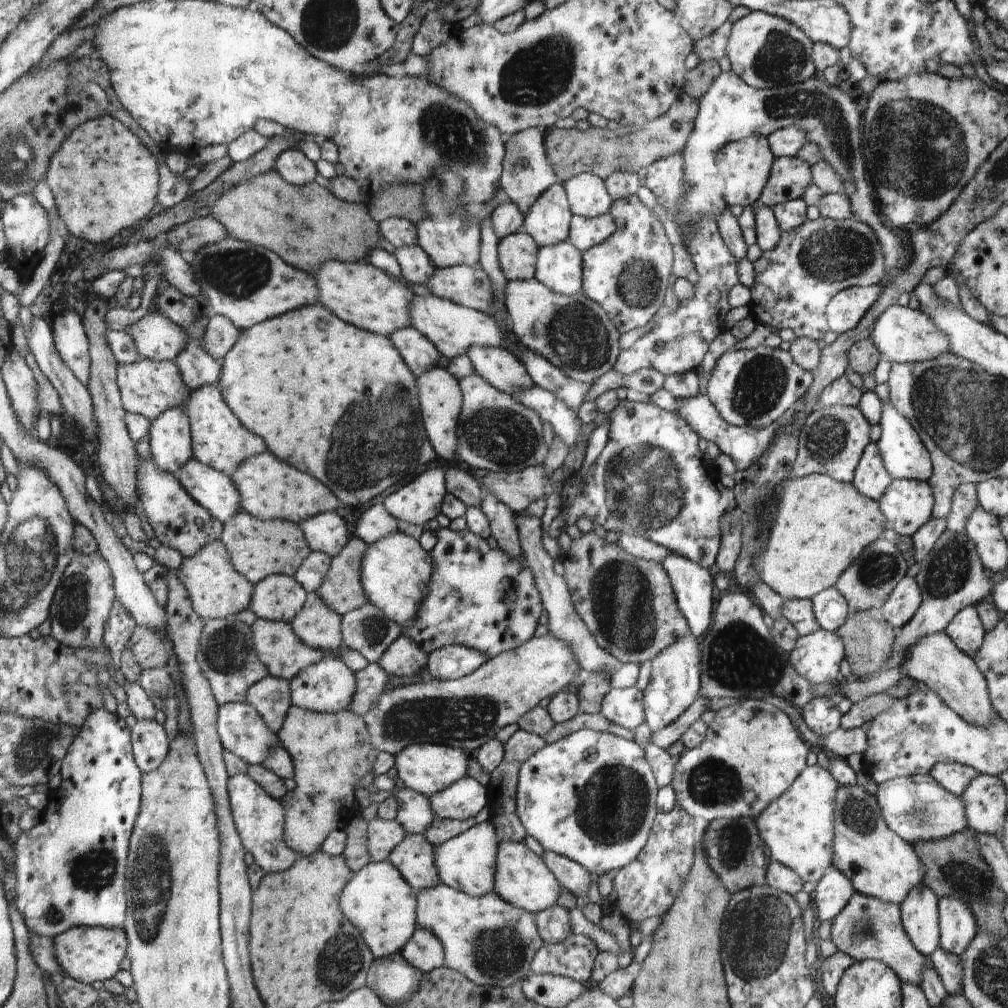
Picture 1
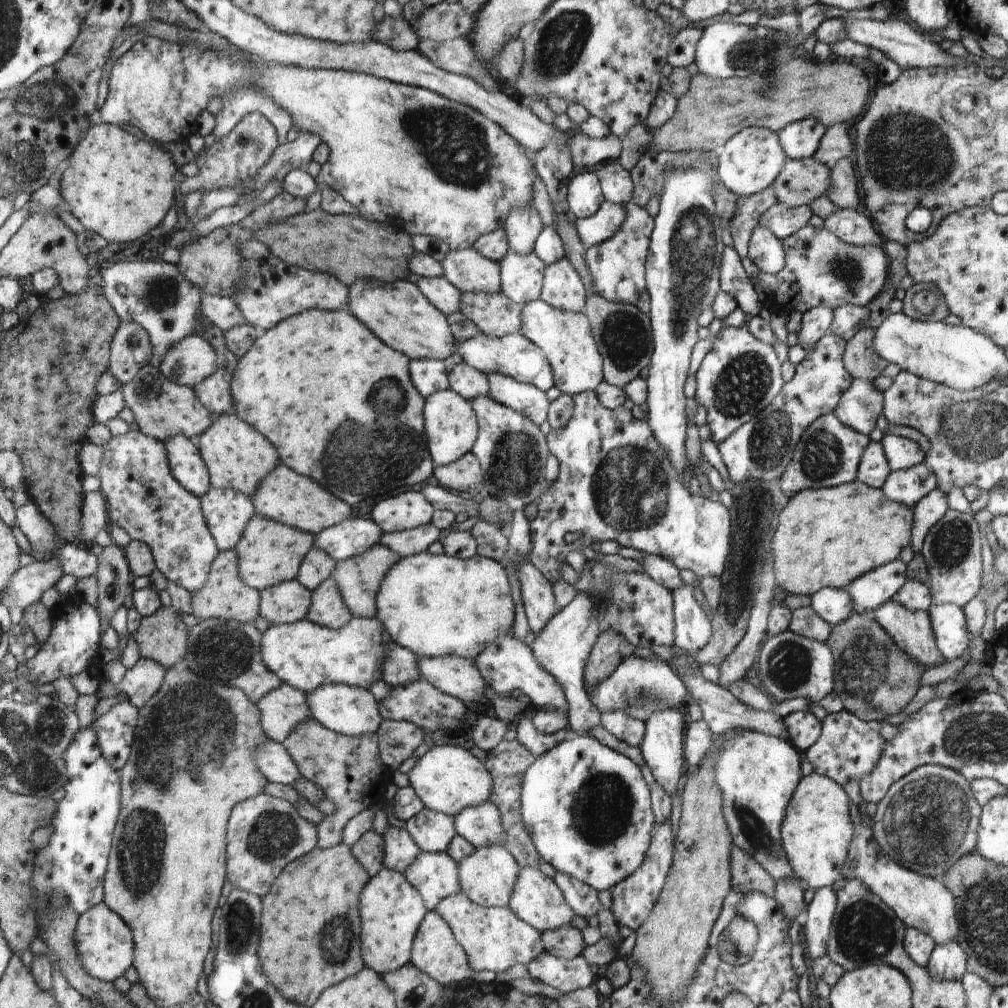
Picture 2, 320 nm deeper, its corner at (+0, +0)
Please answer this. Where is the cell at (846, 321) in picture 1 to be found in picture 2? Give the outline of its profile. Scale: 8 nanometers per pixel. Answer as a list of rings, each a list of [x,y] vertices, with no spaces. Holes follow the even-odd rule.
[[[826,306],[815,307],[806,312],[802,316],[802,324],[797,333],[800,347],[808,351],[812,344],[817,344],[830,332],[834,319],[834,308]]]

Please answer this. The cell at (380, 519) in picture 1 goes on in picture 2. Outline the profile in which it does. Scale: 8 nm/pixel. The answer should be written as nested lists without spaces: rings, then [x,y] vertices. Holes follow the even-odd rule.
[[[434,524],[420,526],[413,530],[383,532],[379,544],[384,544],[400,557],[413,556],[428,551],[430,544],[439,540],[440,532],[441,530]]]

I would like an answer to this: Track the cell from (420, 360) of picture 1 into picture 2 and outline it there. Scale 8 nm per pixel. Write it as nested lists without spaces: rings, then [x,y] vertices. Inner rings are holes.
[[[410,360],[412,384],[426,399],[438,390],[450,389],[448,371],[447,363],[442,360]]]

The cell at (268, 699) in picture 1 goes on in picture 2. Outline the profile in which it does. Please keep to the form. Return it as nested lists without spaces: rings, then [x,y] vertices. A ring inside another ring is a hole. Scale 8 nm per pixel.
[[[282,682],[276,691],[268,692],[257,704],[262,713],[264,736],[284,743],[296,726],[311,717],[307,694]]]

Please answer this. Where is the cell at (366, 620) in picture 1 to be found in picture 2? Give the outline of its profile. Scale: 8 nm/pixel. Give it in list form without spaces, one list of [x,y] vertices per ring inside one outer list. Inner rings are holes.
[[[393,641],[386,644],[386,660],[382,666],[381,680],[391,686],[404,686],[422,679],[418,672],[418,660],[410,650],[399,646]]]

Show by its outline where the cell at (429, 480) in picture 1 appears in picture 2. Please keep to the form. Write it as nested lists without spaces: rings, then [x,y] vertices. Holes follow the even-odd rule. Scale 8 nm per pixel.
[[[414,491],[380,500],[371,513],[383,532],[400,532],[431,524],[435,510],[422,492]]]

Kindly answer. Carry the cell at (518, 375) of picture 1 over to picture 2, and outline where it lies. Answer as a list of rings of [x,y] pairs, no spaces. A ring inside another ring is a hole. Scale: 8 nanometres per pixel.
[[[500,372],[485,374],[488,380],[488,396],[507,408],[528,416],[535,424],[542,424],[548,412],[548,398],[535,385],[519,382]]]

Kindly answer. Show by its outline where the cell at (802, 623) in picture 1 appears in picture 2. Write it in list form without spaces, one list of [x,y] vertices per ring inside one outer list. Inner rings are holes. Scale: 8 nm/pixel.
[[[804,606],[791,612],[789,630],[809,640],[827,643],[831,637],[831,626],[811,606]]]

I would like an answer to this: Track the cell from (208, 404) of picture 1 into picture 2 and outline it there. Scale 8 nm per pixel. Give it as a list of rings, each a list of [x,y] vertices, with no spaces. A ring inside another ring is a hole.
[[[220,414],[214,417],[212,428],[197,439],[204,461],[211,473],[213,488],[232,488],[252,497],[258,484],[276,468],[278,454],[274,446],[252,425],[240,420],[236,414]]]

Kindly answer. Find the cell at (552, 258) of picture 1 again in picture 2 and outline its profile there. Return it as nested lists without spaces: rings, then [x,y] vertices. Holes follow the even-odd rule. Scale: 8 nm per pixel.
[[[566,256],[546,266],[541,300],[565,312],[587,311],[587,290],[583,278]]]

